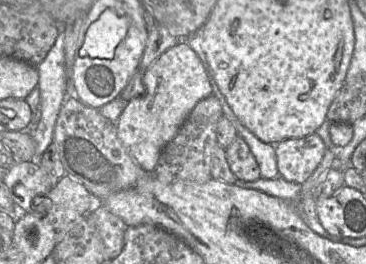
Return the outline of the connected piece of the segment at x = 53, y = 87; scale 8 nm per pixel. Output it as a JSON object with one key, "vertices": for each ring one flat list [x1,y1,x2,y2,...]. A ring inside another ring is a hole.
{"vertices":[[64,32,58,33,54,45,44,60,37,66,37,70,39,74,38,87,30,92,25,101,30,106,32,114,34,114,38,110,40,91,41,117,36,129,31,132,35,141,35,155,36,158,39,158,53,143,54,128,65,99,68,96,75,96,71,85,69,86,68,72,65,67]]}

